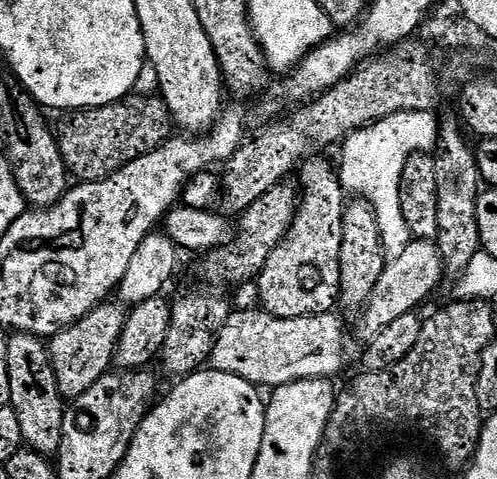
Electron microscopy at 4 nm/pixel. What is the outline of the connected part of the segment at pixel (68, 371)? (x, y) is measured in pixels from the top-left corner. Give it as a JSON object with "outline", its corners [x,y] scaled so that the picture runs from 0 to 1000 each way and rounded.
{"outline":[[[213,628],[169,658],[157,674],[145,674],[117,699],[105,701],[107,768],[123,823],[133,835],[153,837],[167,820],[175,820],[175,812],[183,812],[183,804],[191,804],[191,795],[221,781],[235,747],[235,722],[254,668],[256,641],[249,633]]]}

